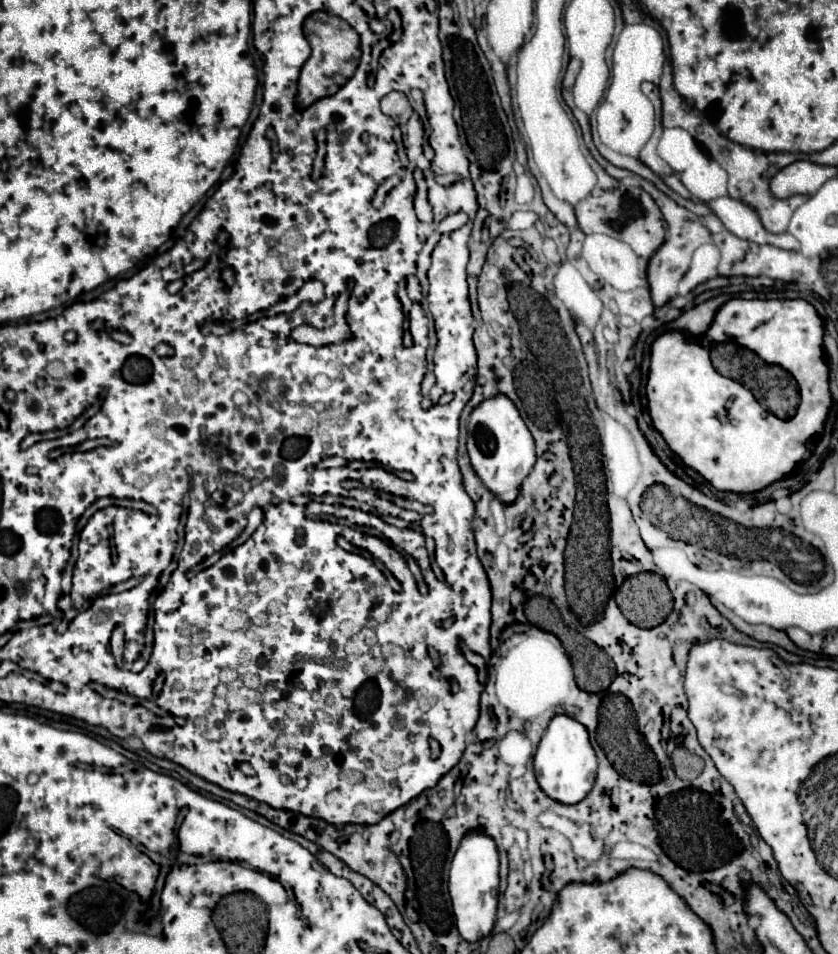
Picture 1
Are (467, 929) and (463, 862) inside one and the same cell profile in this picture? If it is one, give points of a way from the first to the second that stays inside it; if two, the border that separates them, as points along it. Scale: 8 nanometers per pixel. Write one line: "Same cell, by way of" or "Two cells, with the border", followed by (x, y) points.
Same cell, by way of (470, 896)

